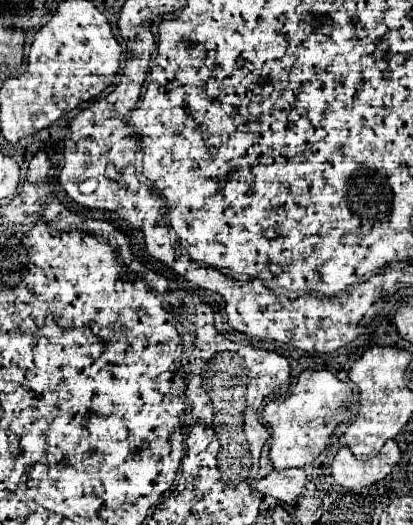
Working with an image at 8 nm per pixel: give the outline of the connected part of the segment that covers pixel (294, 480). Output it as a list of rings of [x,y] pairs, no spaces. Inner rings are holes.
[[[289,468],[271,472],[263,480],[257,480],[255,490],[259,490],[265,496],[273,496],[279,502],[291,504],[303,490],[303,484],[305,484],[305,472],[301,468]]]

